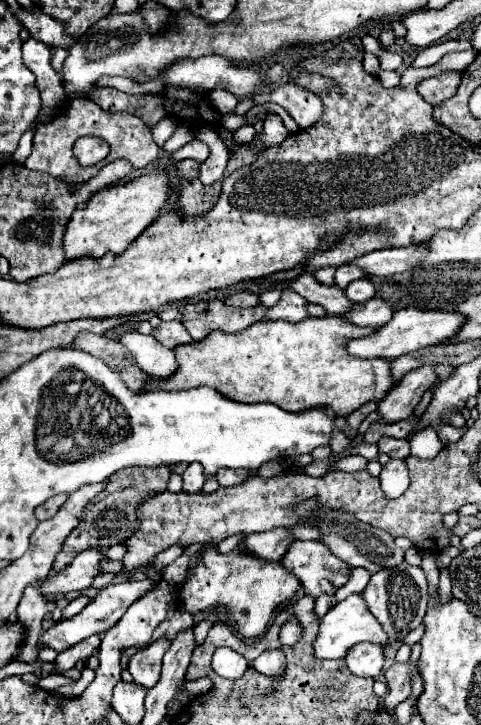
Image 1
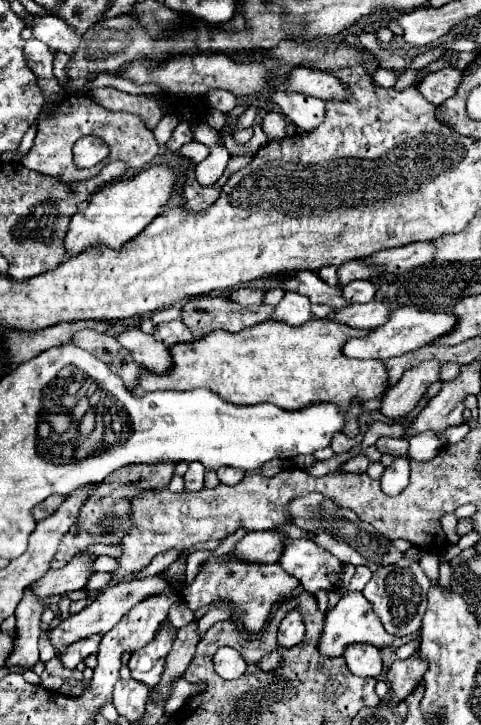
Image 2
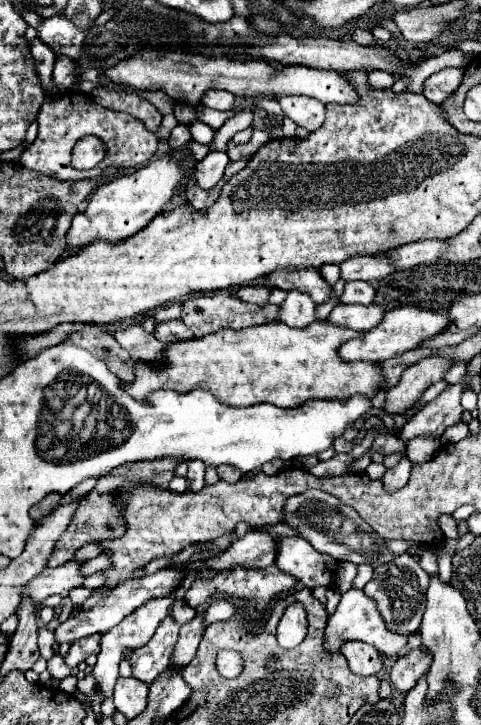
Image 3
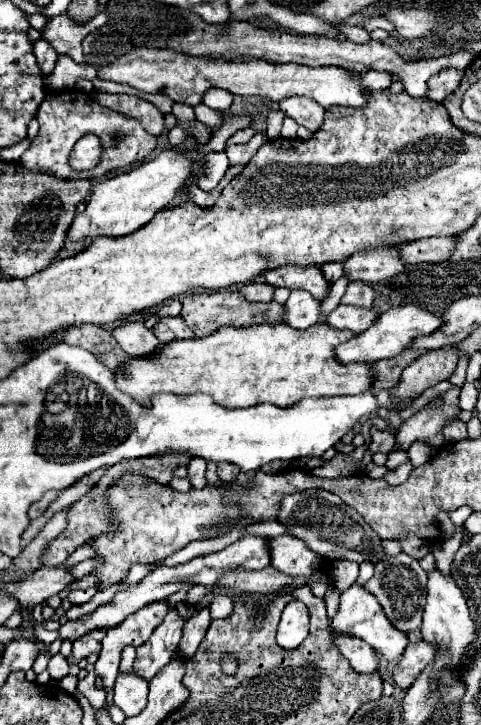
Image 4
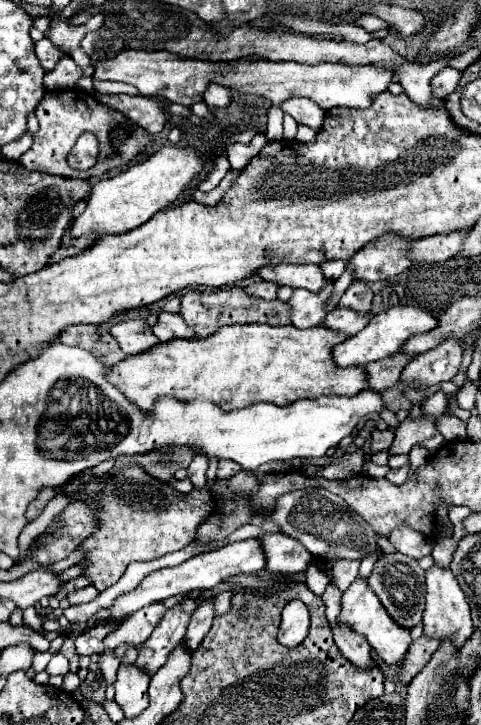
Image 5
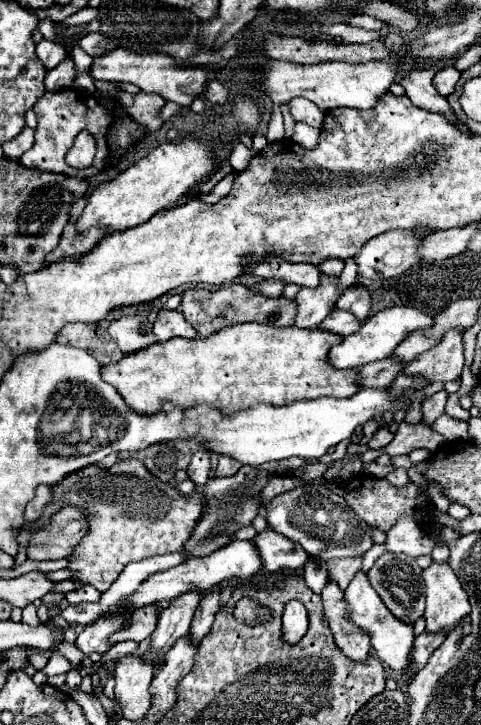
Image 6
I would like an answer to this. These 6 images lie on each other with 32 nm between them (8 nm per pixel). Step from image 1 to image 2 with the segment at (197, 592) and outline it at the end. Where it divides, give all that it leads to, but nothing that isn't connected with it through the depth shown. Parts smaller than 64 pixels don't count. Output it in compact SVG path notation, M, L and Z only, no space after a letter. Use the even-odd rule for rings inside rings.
M210 556L200 566L198 576L192 580L192 584L182 590L182 598L190 610L198 610L200 606L218 602L218 600L236 604L234 618L238 618L244 624L244 630L248 634L252 634L252 632L260 632L264 628L264 624L270 616L272 604L288 598L298 584L300 582L294 576L286 574L278 564L258 566L258 564L248 564L248 562L238 562L238 560L224 562L222 558Z

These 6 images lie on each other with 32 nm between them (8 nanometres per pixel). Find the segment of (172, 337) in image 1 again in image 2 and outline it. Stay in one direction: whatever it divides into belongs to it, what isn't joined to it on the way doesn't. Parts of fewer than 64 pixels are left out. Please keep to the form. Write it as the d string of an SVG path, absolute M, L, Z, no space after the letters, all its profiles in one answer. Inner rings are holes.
M172 320L172 322L158 324L156 330L154 330L154 338L160 340L162 344L166 344L168 348L178 344L178 342L190 342L190 340L194 340L192 332L188 332L188 328L184 328L182 320Z

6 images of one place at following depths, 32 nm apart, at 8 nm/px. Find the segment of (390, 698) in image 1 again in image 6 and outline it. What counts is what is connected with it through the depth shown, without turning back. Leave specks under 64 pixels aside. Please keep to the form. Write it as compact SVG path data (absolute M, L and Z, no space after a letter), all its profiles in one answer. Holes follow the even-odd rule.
M422 632L416 642L414 642L414 654L412 654L412 670L410 674L418 672L420 668L426 666L430 654L442 644L442 640L448 636L448 632L444 632L444 636L432 636L430 632Z

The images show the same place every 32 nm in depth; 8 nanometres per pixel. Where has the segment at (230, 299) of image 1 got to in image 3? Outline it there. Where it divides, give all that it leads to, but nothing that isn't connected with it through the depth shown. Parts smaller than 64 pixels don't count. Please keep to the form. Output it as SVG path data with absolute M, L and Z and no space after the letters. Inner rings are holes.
M240 286L236 290L236 296L250 304L264 304L264 302L268 302L270 292L272 292L272 288L266 288L266 286Z

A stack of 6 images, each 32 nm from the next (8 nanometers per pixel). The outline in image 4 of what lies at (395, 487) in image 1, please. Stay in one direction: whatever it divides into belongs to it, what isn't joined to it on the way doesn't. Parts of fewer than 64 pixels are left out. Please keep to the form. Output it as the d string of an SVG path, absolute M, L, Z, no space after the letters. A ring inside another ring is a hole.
M406 462L406 464L398 466L396 470L388 470L384 478L386 478L386 482L388 482L388 484L392 484L392 486L398 486L398 484L406 482L406 478L408 478L410 470L412 470L412 464L410 464L410 462Z

